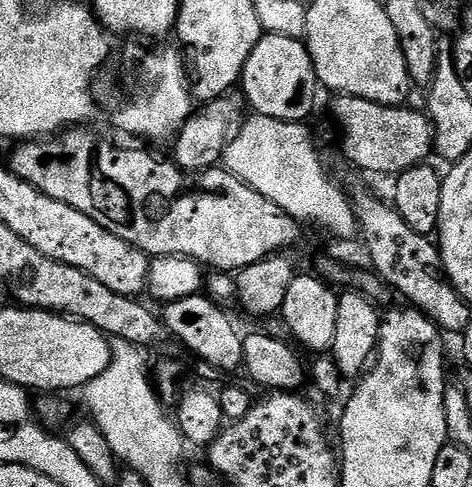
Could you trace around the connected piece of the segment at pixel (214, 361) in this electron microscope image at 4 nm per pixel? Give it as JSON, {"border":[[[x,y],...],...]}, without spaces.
{"border":[[[207,295],[187,297],[181,301],[169,301],[163,306],[162,320],[169,334],[182,344],[192,341],[192,349],[201,357],[204,365],[212,365],[217,371],[239,370],[244,363],[244,337],[236,330],[236,325],[227,317],[225,310]]]}

